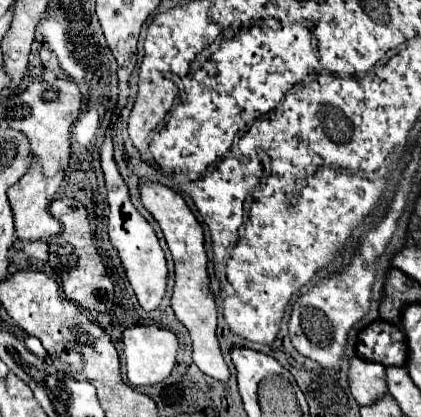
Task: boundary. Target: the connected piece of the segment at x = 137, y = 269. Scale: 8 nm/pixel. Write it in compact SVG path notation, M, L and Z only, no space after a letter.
M105 138L103 146L101 146L101 168L105 174L105 184L107 184L107 192L109 192L109 240L111 244L117 248L121 262L125 266L127 278L135 290L135 296L141 304L143 310L151 312L157 310L163 296L165 296L165 288L167 288L167 264L165 264L165 254L159 246L157 234L151 228L151 224L137 212L137 208L131 202L129 196L129 188L123 182L119 168L115 164L113 158L113 142L111 138Z

